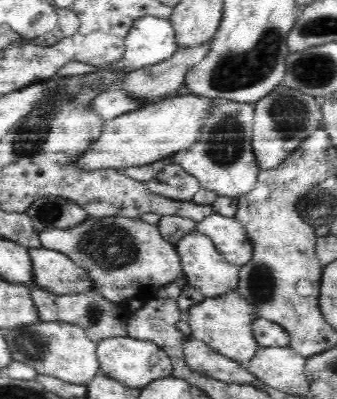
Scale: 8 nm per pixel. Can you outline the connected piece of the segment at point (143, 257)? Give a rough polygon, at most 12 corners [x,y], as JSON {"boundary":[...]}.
{"boundary":[[88,216],[39,232],[112,302],[183,276],[175,245],[139,218]]}

